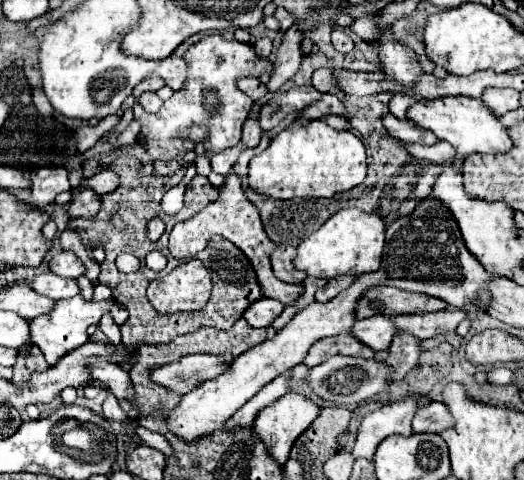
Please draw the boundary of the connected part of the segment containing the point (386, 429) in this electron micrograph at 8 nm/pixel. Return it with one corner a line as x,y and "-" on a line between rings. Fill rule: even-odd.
428,395
406,397
404,401
384,405
380,409
368,413
362,419
362,427
356,435
356,441
352,447
352,457
354,459
360,459
360,457
372,459
376,447
386,437
390,437
390,435
412,435
412,429
410,429
412,417
424,399
430,399
430,397

